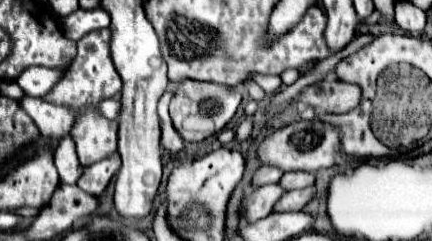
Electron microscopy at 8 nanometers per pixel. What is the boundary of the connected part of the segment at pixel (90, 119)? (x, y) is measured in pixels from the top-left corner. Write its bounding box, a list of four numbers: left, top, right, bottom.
[70,109,118,167]

